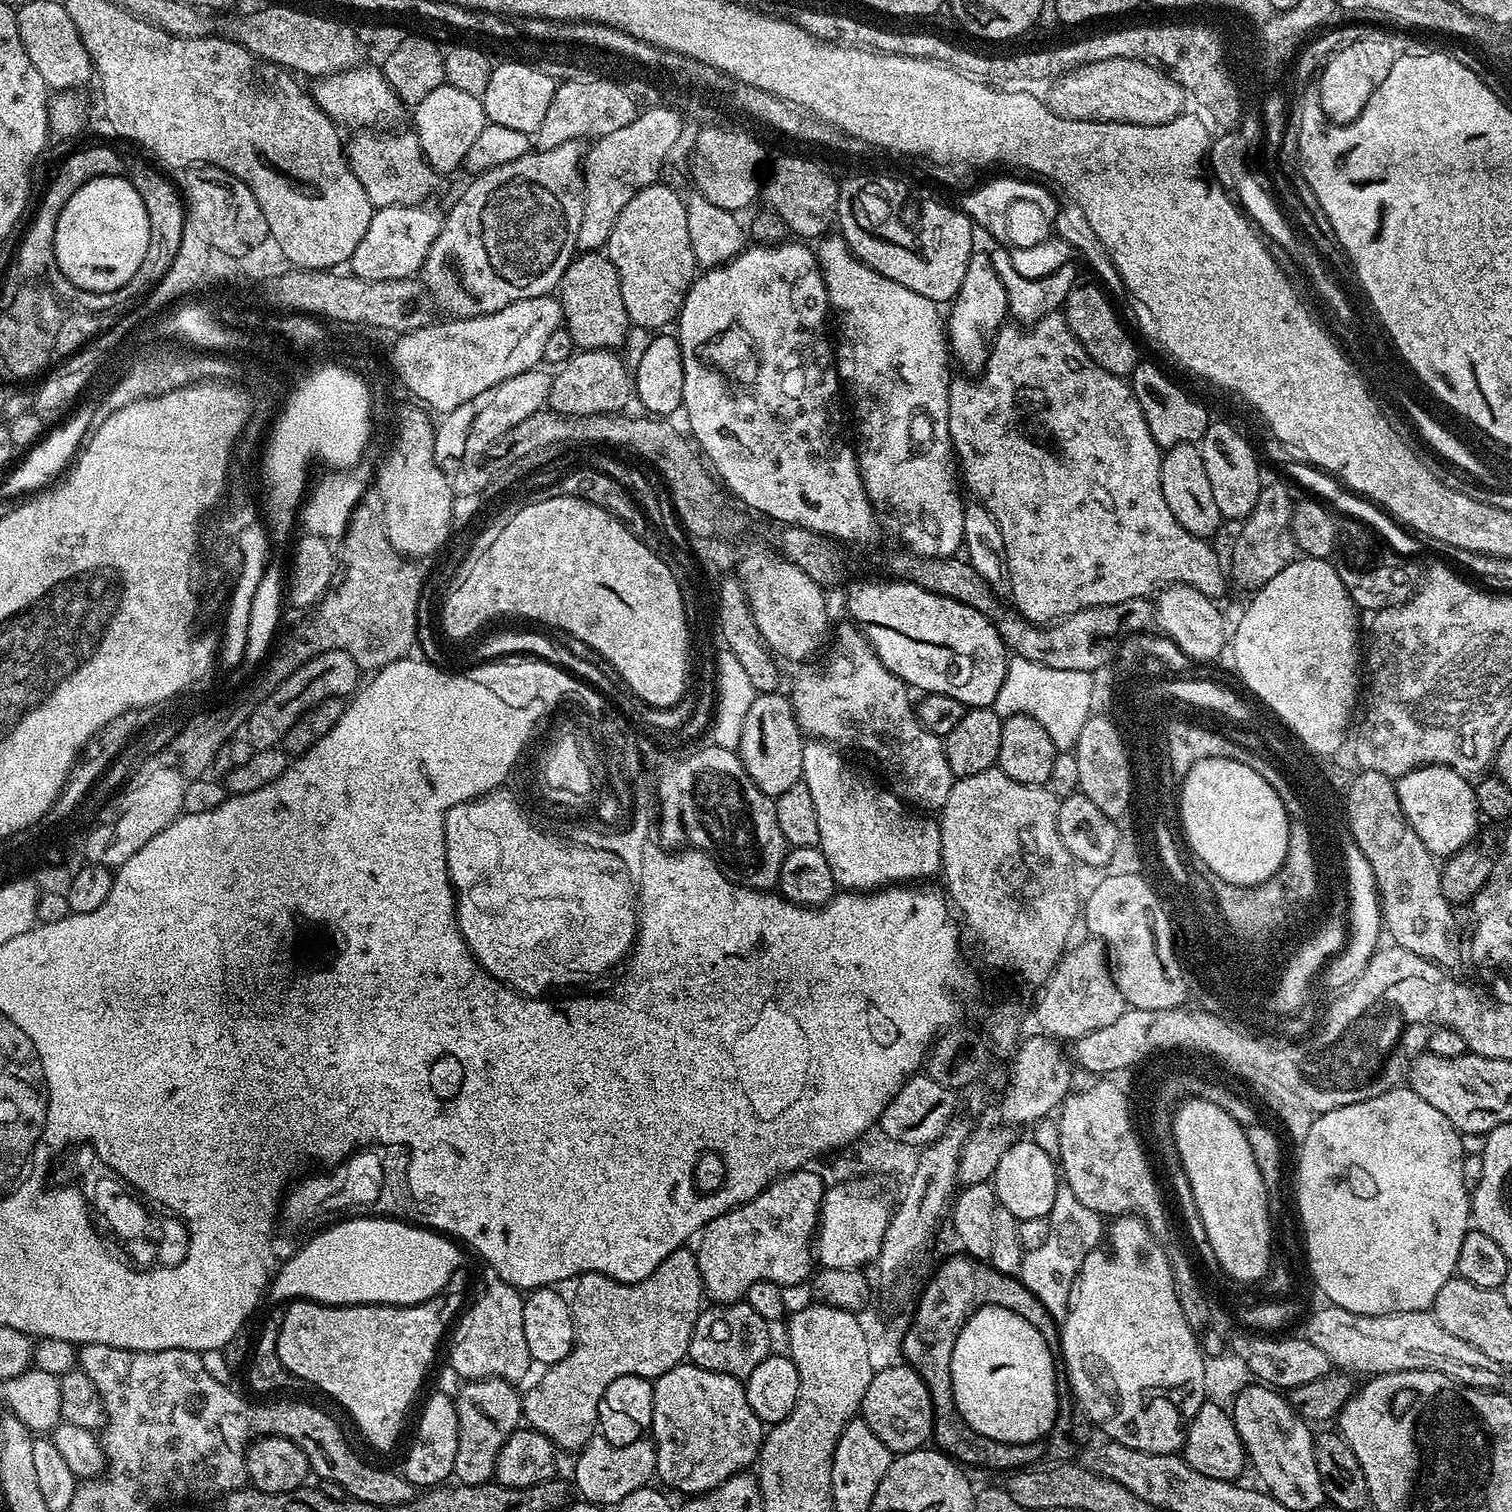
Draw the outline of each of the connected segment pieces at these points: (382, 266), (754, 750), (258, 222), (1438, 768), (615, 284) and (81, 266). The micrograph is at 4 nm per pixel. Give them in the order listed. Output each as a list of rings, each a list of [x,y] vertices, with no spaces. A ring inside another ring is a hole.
[[[418,203],[395,204],[375,209],[370,218],[370,226],[366,226],[366,234],[362,234],[362,242],[358,242],[358,246],[354,246],[354,254],[350,261],[351,275],[370,282],[407,280],[415,277],[423,269],[424,259],[430,254],[442,227],[442,212],[436,208],[424,207],[428,206]]]
[[[783,691],[761,692],[750,702],[746,718],[742,722],[742,734],[738,755],[746,774],[767,796],[777,797],[786,794],[790,786],[802,780],[802,750],[806,737],[801,732],[796,715],[792,709],[791,699],[783,696]]]
[[[193,166],[183,176],[183,201],[186,204],[192,200],[192,212],[196,212],[196,220],[200,220],[200,224],[211,233],[214,246],[232,255],[246,255],[262,246],[268,236],[266,218],[262,206],[258,206],[258,198],[254,198],[246,182],[215,166]]]
[[[1429,764],[1399,777],[1395,785],[1404,817],[1433,856],[1449,858],[1475,841],[1472,839],[1476,836],[1476,827],[1482,823],[1476,807],[1476,789],[1459,772],[1441,764]]]
[[[600,250],[581,251],[573,258],[560,279],[558,299],[562,309],[563,327],[568,330],[577,349],[623,349],[630,321],[626,314],[626,305],[622,302],[618,270],[607,254]]]
[[[96,176],[86,182],[54,216],[54,254],[59,275],[84,292],[113,292],[142,266],[150,242],[150,218],[144,199],[123,176]]]

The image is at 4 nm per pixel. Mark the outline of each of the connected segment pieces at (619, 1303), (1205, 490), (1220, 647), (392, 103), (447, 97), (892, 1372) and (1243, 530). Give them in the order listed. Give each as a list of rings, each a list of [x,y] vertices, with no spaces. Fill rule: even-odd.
[[[688,1246],[674,1250],[674,1254],[663,1260],[658,1270],[650,1274],[650,1278],[640,1282],[640,1288],[632,1284],[612,1288],[612,1292],[608,1292],[608,1304],[612,1304],[612,1312],[608,1312],[608,1316],[600,1312],[600,1308],[604,1308],[604,1296],[600,1296],[604,1280],[596,1280],[596,1272],[584,1273],[575,1284],[576,1289],[573,1290],[572,1296],[570,1295],[572,1321],[576,1331],[574,1346],[570,1354],[562,1358],[562,1362],[545,1367],[544,1377],[522,1396],[522,1416],[527,1427],[541,1432],[560,1450],[562,1448],[579,1450],[592,1439],[600,1419],[600,1400],[606,1394],[606,1386],[610,1386],[614,1378],[623,1376],[655,1378],[666,1374],[666,1370],[670,1370],[687,1357],[692,1331],[702,1311],[700,1296],[702,1300],[704,1292],[695,1251]]]
[[[1189,443],[1167,449],[1160,457],[1160,481],[1162,498],[1166,498],[1170,514],[1174,514],[1174,518],[1178,518],[1178,522],[1190,534],[1212,538],[1219,530],[1220,524],[1222,525],[1222,517],[1218,510],[1218,502],[1214,502],[1210,478],[1206,474],[1206,462],[1202,462],[1199,447],[1195,443]]]
[[[1169,584],[1161,587],[1159,592],[1154,600],[1155,623],[1158,625],[1159,631],[1176,643],[1188,656],[1189,661],[1219,661],[1220,655],[1226,647],[1226,638],[1224,641],[1226,616],[1222,608],[1216,605],[1219,603],[1213,597],[1202,594],[1185,584]],[[1159,592],[1160,597],[1158,597]]]
[[[357,66],[348,68],[345,72],[331,72],[328,76],[321,76],[315,81],[316,85],[311,85],[310,91],[312,99],[318,107],[325,112],[337,125],[345,126],[349,124],[352,130],[364,130],[369,126],[388,126],[392,119],[402,111],[400,99],[396,97],[396,92],[389,86],[384,77],[383,71],[379,67],[364,68]]]
[[[447,82],[440,84],[438,90],[430,90],[422,102],[414,105],[414,112],[414,131],[420,144],[420,153],[438,174],[452,172],[463,165],[470,145],[478,138],[478,134],[482,134],[486,123],[483,99],[474,94],[465,94]]]
[[[899,1362],[893,1368],[873,1371],[870,1386],[860,1403],[859,1415],[882,1438],[882,1442],[892,1453],[913,1452],[916,1448],[925,1447],[932,1437],[932,1404],[927,1392],[926,1382],[909,1367]]]
[[[1265,483],[1258,494],[1258,502],[1247,520],[1239,525],[1240,533],[1236,536],[1236,541],[1232,544],[1232,568],[1230,564],[1230,576],[1240,584],[1245,584],[1249,590],[1261,588],[1274,574],[1282,574],[1286,566],[1290,566],[1293,560],[1297,559],[1298,549],[1296,539],[1292,533],[1292,513],[1294,511],[1294,499],[1288,493],[1288,488],[1284,484]]]

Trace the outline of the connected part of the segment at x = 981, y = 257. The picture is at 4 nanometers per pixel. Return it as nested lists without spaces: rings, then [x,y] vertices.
[[[980,250],[973,251],[970,262],[967,263],[962,286],[949,308],[945,323],[949,351],[955,363],[957,360],[967,371],[967,375],[978,376],[984,371],[992,343],[1005,325],[1005,318],[1008,318],[1010,312],[1003,277],[992,266],[992,260],[986,253]]]

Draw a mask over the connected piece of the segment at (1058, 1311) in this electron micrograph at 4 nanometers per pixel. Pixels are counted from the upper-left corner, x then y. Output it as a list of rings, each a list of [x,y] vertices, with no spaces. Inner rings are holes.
[[[1065,1182],[1057,1187],[1048,1221],[1050,1238],[1046,1238],[1046,1243],[1038,1246],[1038,1250],[1024,1253],[1019,1280],[1042,1302],[1042,1306],[1046,1306],[1046,1310],[1050,1310],[1057,1322],[1063,1322],[1074,1299],[1082,1262],[1086,1262],[1086,1254],[1097,1251],[1099,1244],[1096,1243],[1105,1235],[1106,1224],[1103,1224],[1105,1221],[1100,1214],[1084,1206],[1074,1196],[1074,1191]]]

